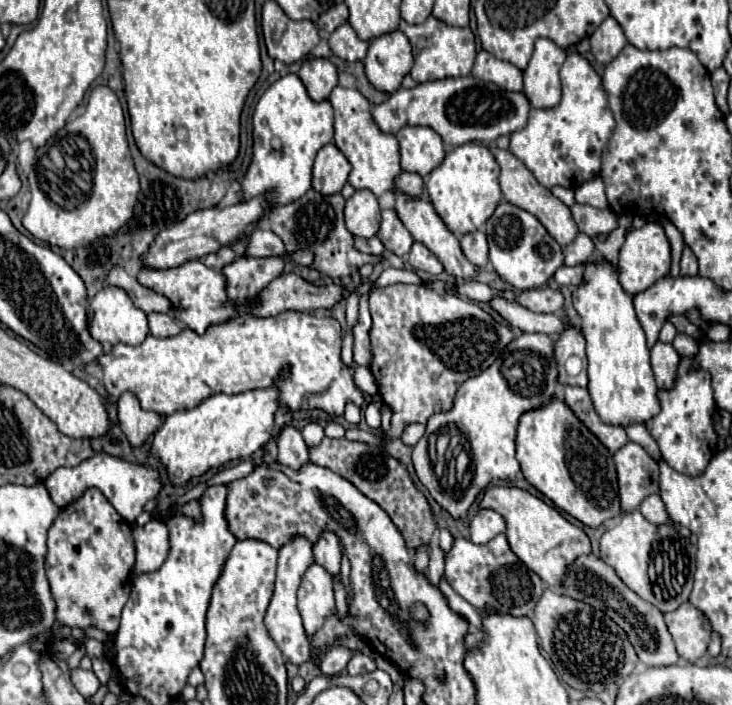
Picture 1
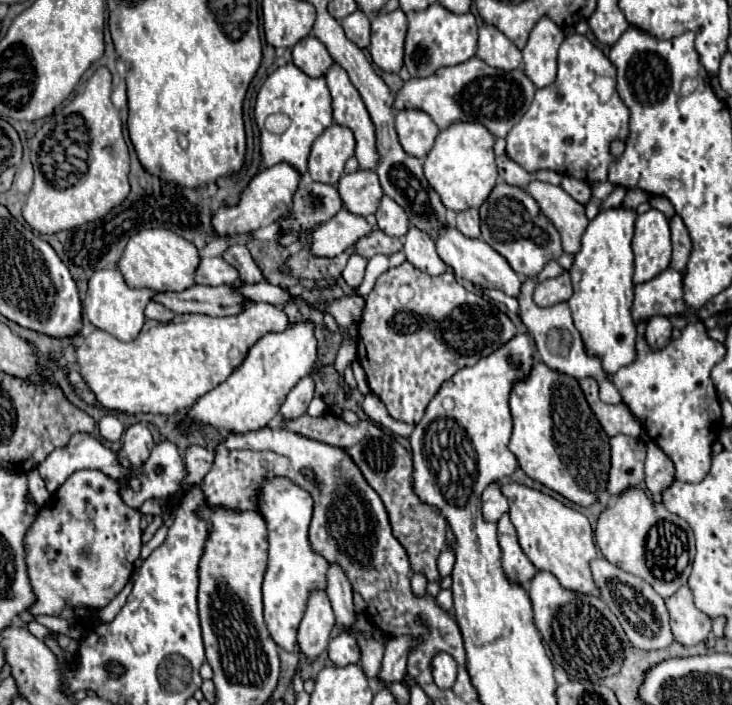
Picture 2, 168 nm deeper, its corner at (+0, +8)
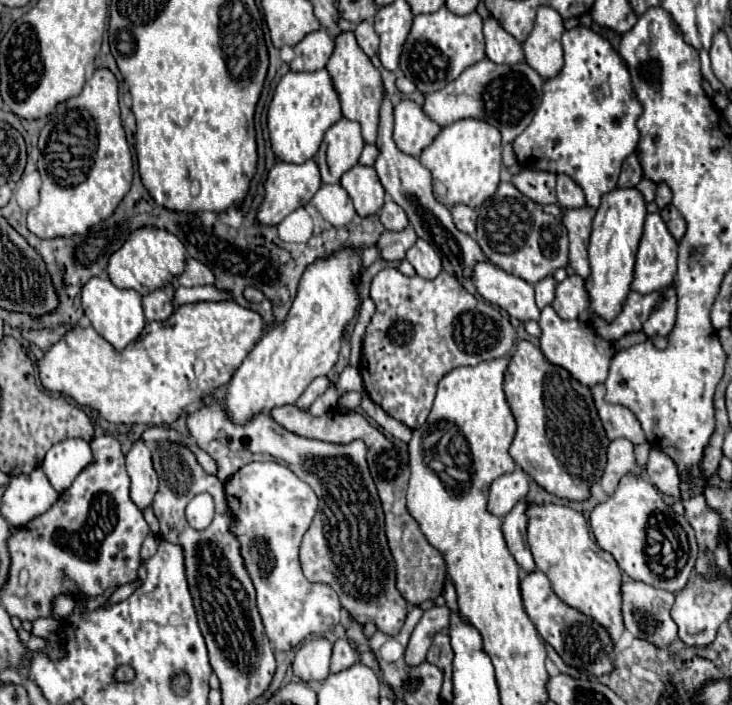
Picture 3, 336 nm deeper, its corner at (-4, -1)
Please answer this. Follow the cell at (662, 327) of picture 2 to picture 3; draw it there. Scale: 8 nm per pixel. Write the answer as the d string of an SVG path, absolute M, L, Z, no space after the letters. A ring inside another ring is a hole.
M669 287L669 289L665 289L663 295L665 295L665 301L651 313L649 321L643 325L643 331L649 337L655 337L655 335L667 337L675 327L675 309L677 309L675 291Z

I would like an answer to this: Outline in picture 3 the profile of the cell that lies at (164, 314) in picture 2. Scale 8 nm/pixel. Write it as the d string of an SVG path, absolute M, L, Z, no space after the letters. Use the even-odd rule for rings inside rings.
M165 285L163 289L157 289L149 295L143 297L143 309L145 309L145 319L151 321L163 321L169 319L175 311L173 307L173 285Z

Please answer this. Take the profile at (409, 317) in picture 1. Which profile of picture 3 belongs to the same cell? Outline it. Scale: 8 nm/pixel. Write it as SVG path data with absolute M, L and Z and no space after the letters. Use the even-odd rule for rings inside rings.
M393 267L379 271L371 283L371 299L375 303L375 313L365 329L363 337L363 357L359 363L359 373L367 395L393 419L405 423L409 429L419 429L431 411L435 399L435 387L447 371L455 367L479 365L483 361L505 357L517 343L517 331L497 309L489 303L467 293L455 275L443 271L435 281L427 281L419 275L405 277Z

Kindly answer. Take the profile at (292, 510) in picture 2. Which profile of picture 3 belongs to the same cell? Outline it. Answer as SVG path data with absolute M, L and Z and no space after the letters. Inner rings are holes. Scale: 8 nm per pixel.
M273 461L273 463L245 465L225 483L225 493L227 493L231 515L235 519L235 525L231 527L231 531L241 541L241 553L257 589L257 607L263 617L265 635L269 637L271 645L277 651L291 651L307 637L323 635L325 631L329 631L331 629L329 623L339 623L343 607L335 591L331 591L331 587L327 587L325 583L309 583L299 565L301 539L309 529L311 519L315 517L315 507L319 503L311 487L307 487L307 483L303 483L291 469Z

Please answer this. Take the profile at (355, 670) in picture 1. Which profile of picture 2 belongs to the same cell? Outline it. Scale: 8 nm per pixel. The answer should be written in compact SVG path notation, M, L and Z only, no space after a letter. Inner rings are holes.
M341 632L329 642L329 658L335 666L347 666L359 662L359 646L355 646L355 638L351 638L347 632Z

